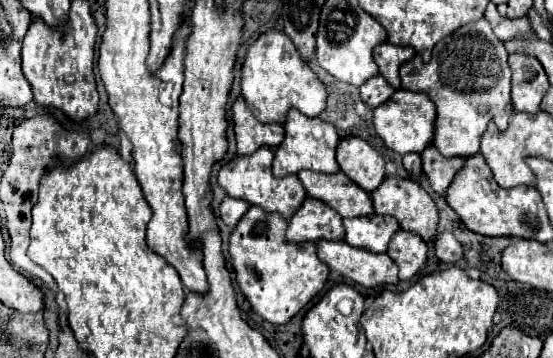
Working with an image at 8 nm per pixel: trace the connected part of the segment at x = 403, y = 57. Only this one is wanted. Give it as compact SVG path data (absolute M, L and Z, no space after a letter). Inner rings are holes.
M390 42L380 44L374 50L374 60L380 68L380 74L398 90L400 88L400 74L398 68L408 62L416 52L410 46L394 46Z

